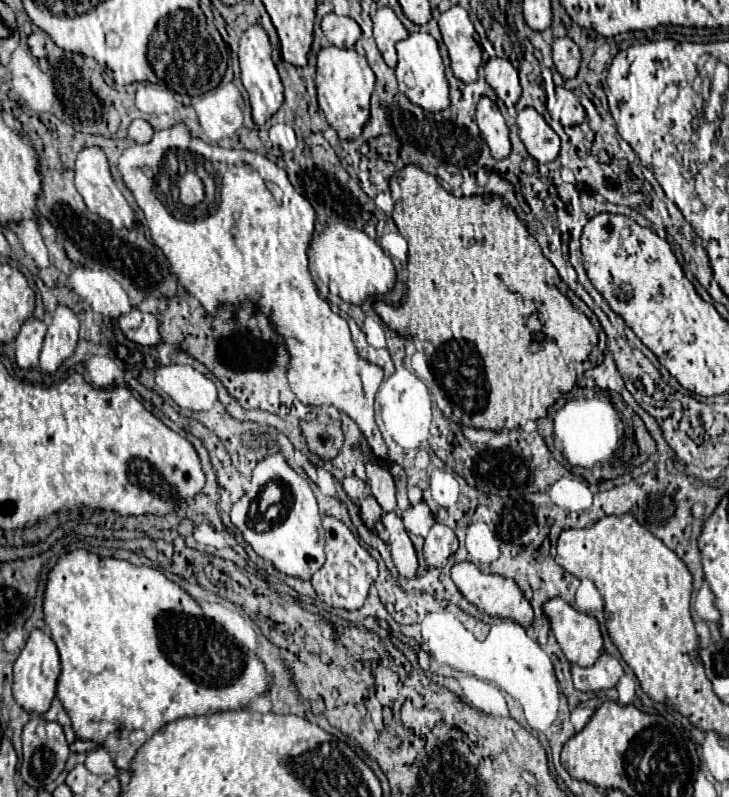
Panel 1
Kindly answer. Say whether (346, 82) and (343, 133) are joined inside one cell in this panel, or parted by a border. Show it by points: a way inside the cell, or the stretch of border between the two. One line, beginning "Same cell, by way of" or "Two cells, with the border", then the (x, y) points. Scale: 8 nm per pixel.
Same cell, by way of (339, 95)

